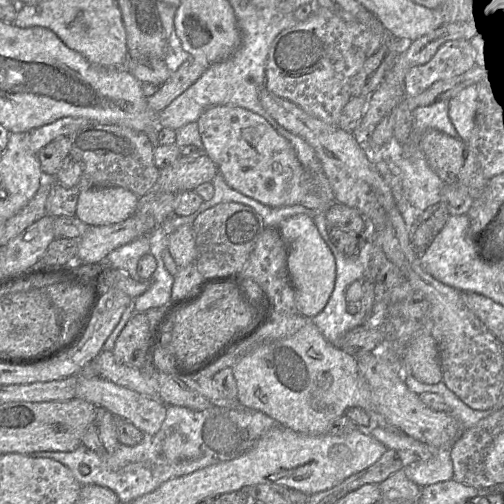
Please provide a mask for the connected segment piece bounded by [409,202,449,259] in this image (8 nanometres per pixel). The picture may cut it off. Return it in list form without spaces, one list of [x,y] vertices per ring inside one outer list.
[[[442,202],[427,208],[423,212],[415,212],[415,220],[410,227],[409,238],[413,250],[420,259],[443,229],[448,218],[448,209]]]

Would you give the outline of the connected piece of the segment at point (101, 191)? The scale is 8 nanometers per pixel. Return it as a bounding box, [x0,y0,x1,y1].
[76,187,139,226]

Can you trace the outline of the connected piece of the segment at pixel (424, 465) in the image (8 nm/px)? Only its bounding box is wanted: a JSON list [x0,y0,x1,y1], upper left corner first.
[402,451,453,488]

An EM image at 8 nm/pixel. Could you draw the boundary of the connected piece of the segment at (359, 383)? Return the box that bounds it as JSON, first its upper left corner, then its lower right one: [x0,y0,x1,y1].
[232,320,394,436]

